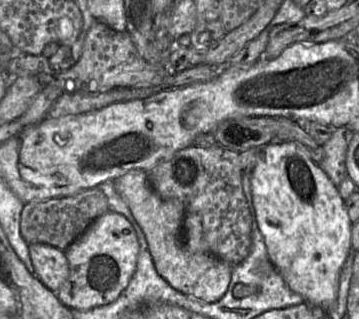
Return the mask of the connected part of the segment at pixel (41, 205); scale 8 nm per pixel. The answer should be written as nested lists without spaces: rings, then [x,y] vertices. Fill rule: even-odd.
[[[99,188],[87,189],[73,196],[27,202],[21,213],[21,235],[28,245],[43,243],[65,251],[106,211],[108,211],[107,197]]]

